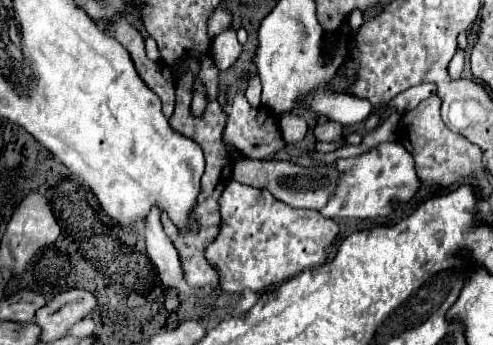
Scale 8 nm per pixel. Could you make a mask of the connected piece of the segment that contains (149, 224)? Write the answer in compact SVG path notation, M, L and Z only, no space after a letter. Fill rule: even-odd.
M156 206L150 208L148 216L144 218L144 240L146 252L154 262L154 266L158 268L162 284L174 286L178 280L182 280L182 266L178 260L178 252L174 244L170 244L170 238L166 236L160 224L160 212Z

